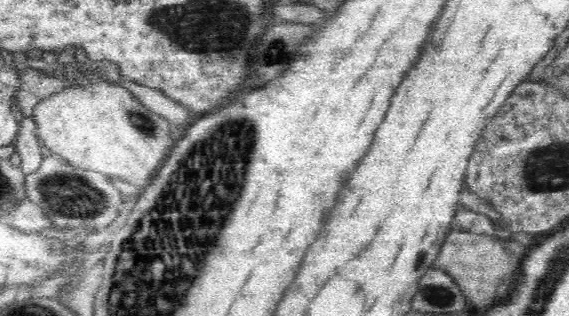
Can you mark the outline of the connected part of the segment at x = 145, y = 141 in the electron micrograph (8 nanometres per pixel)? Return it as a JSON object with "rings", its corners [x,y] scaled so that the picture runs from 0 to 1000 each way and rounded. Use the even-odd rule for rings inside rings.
{"rings":[[[178,241],[135,247],[125,278],[76,304],[76,316],[58,335],[56,364],[65,434],[91,487],[102,491],[132,532],[204,560],[243,592],[260,582],[308,449],[301,434],[301,399],[290,373],[258,342],[211,259],[197,259]]]}

